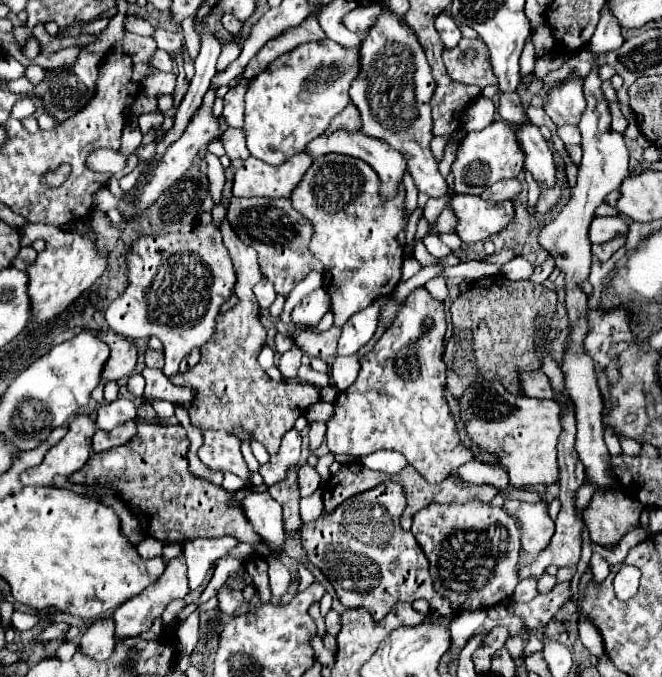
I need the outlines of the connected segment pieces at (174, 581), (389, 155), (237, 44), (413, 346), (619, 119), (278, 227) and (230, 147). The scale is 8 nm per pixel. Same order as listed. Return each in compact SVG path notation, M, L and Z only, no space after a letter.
M182 552L178 558L172 558L170 562L166 562L164 574L158 578L156 584L148 586L140 596L130 598L122 606L118 606L118 610L114 610L112 618L116 624L116 636L126 638L126 636L138 636L138 634L146 632L152 626L152 622L162 614L162 610L168 606L170 600L184 598L188 592L190 592L190 586L188 586L188 576L186 576L186 560L184 560L184 552Z
M338 130L330 136L318 136L314 138L314 142L310 142L310 146L306 146L304 150L306 154L310 154L312 158L318 158L318 156L324 156L324 154L330 154L330 152L336 152L336 154L346 154L346 156L354 156L354 158L360 158L364 162L368 162L374 172L380 176L380 196L384 200L390 200L394 198L398 192L400 192L400 186L402 186L402 178L406 174L406 158L402 158L402 154L398 154L398 150L390 148L386 142L382 140L374 140L370 136L364 136L358 132L346 132L346 130Z
M238 36L238 38L232 38L230 42L226 42L226 44L222 46L222 54L220 54L218 64L216 64L216 72L218 72L218 74L224 72L224 70L226 70L226 68L240 56L242 40L244 40L244 36Z
M412 292L398 312L396 322L382 334L376 346L360 358L360 374L356 382L338 394L334 402L334 416L328 420L326 442L328 450L334 454L352 454L366 456L378 450L396 450L408 458L408 462L430 482L442 482L452 470L460 468L472 458L472 452L466 450L458 438L454 418L444 400L446 386L446 364L442 360L446 320L444 304L434 300L428 292Z
M611 103L610 110L612 116L611 122L612 129L617 132L620 132L623 135L628 126L628 122L622 115L618 103Z
M232 196L228 204L226 220L230 222L238 238L250 244L258 252L260 272L264 278L268 278L274 284L276 294L286 298L296 286L296 282L300 282L308 272L324 270L324 266L308 250L312 226L310 222L306 222L306 218L302 218L290 206L288 198L236 198Z
M228 128L226 134L222 136L222 144L226 148L226 154L230 160L246 160L250 156L248 148L246 148L246 138L244 138L244 132L242 130L232 130Z

